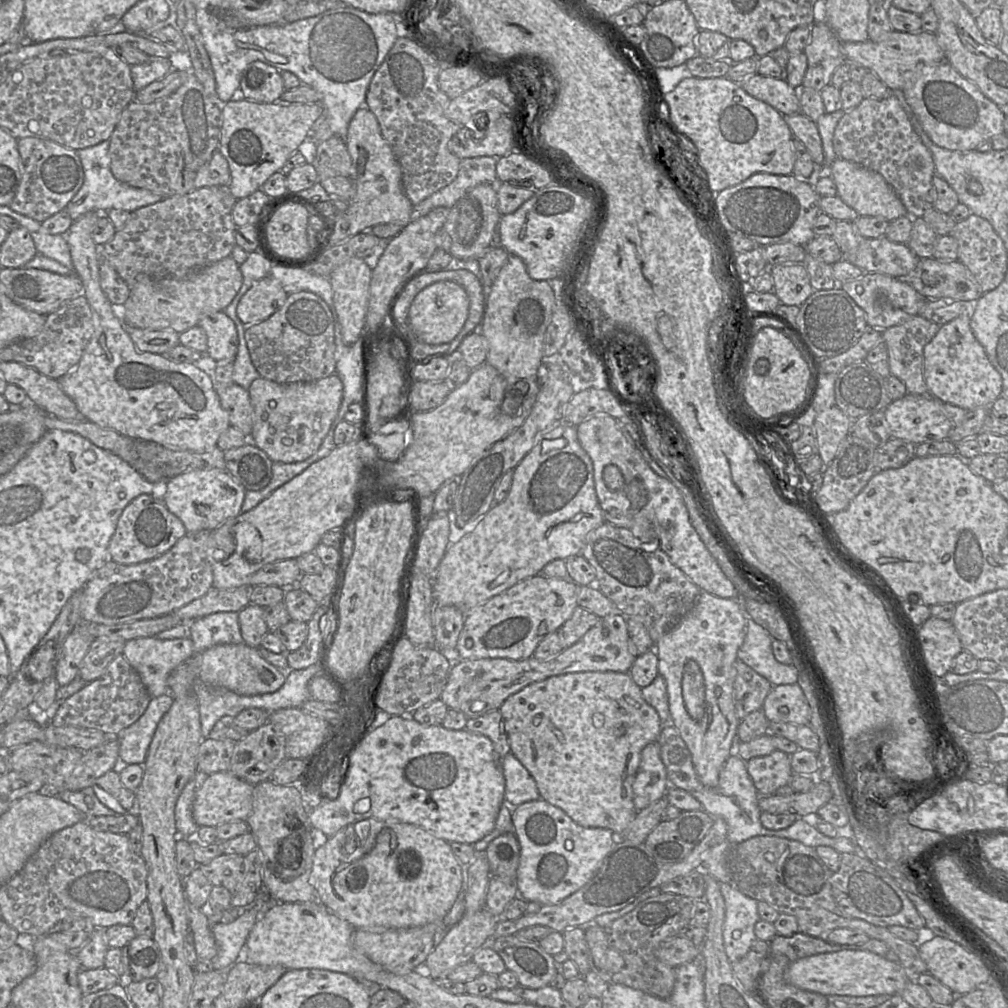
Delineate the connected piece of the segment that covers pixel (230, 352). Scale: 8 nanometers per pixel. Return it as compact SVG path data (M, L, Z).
M223 311L205 314L198 325L207 338L206 356L211 363L233 362L238 348L233 321Z

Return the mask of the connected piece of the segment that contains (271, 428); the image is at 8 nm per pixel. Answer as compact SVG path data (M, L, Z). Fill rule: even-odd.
M336 374L316 381L288 384L259 377L251 383L248 394L253 407L250 441L272 462L296 463L311 457L322 444L338 414L343 384Z

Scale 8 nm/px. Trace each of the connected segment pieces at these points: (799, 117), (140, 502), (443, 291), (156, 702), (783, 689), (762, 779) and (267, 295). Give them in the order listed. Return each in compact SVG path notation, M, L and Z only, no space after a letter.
M802 113L784 115L784 119L792 131L807 148L814 163L824 163L822 140L816 122Z
M139 495L124 508L118 519L108 545L108 560L123 565L153 560L170 550L186 533L181 520L167 509L162 498Z
M440 281L421 290L412 301L408 319L415 337L422 343L450 343L464 326L469 311L469 299L462 286L453 281Z
M170 693L151 698L140 718L117 734L120 758L129 765L140 764L143 767L157 726L173 701Z
M797 683L773 686L762 708L770 722L809 725L811 718L809 704Z
M774 750L769 755L751 758L747 761L747 771L760 796L772 795L790 782L791 755Z
M268 275L244 293L237 305L236 315L245 326L258 324L274 314L287 296L280 282Z

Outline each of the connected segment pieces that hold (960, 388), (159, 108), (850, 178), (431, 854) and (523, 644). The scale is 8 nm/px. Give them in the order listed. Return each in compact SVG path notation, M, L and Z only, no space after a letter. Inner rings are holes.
M965 309L955 319L939 327L933 339L923 349L923 373L928 394L965 410L990 407L1001 395L1001 374L989 361L984 347L976 339L971 326L971 309Z
M188 72L186 81L172 94L167 97L158 99L152 103L140 103L134 99L124 108L119 120L109 138L109 157L110 157L110 171L112 175L122 183L133 187L150 190L156 194L164 197L171 197L175 195L183 195L194 188L194 180L199 169L210 161L214 152L219 149L220 133L222 127L222 113L223 103L218 96L211 96L203 87L202 83L193 72Z
M836 158L831 164L830 177L833 179L837 195L853 208L859 216L880 216L891 222L907 215L907 210L895 190L884 177L860 164Z
M366 819L350 824L315 850L312 885L317 900L355 929L401 929L440 923L455 903L462 886L462 864L450 844L415 825L398 820Z
M538 574L465 612L463 629L456 645L460 659L523 660L532 657L537 645L571 618L578 607L578 586L568 578Z

